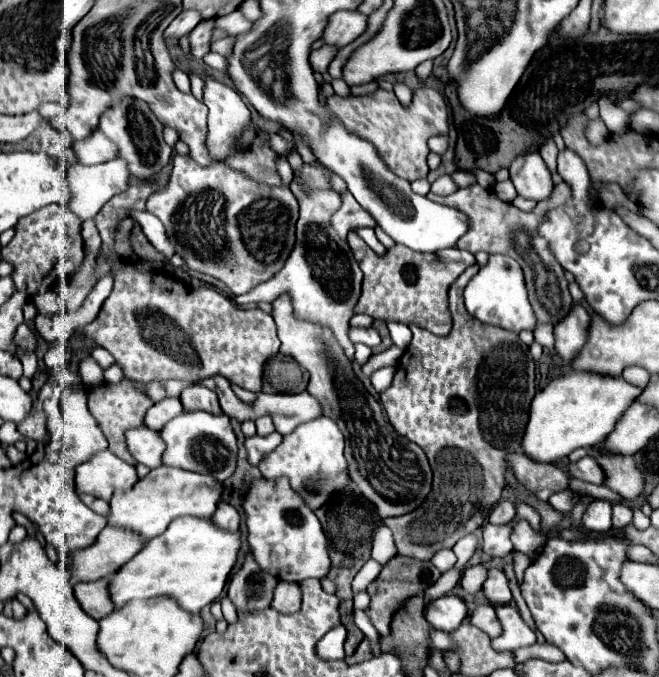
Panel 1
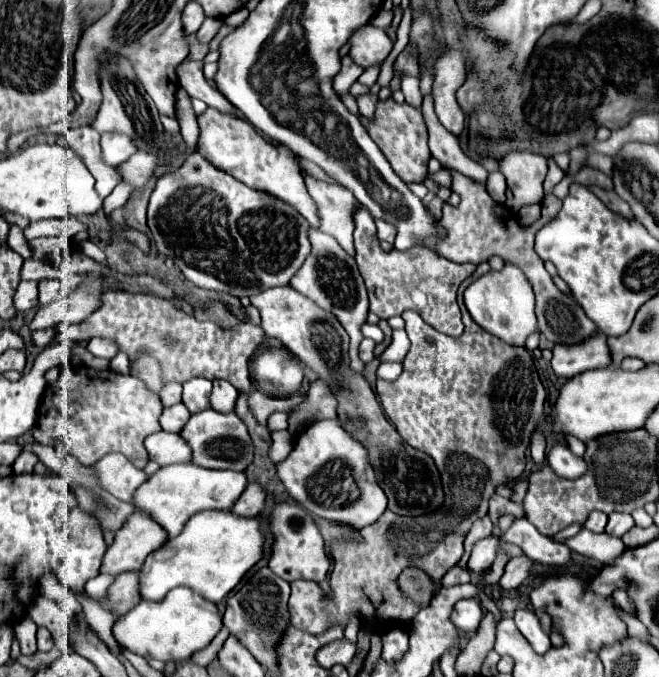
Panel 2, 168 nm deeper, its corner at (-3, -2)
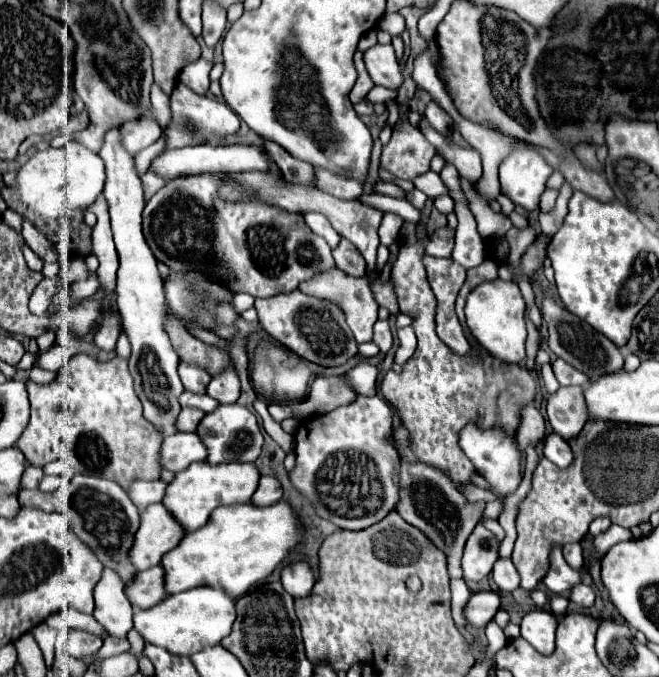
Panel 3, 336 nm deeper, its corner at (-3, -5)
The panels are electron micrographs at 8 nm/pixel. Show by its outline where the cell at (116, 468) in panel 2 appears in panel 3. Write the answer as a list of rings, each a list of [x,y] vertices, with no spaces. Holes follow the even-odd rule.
[[[135,479],[127,487],[127,495],[135,503],[137,509],[145,509],[151,503],[159,503],[165,495],[167,483],[155,479],[155,481],[145,481],[145,479]]]

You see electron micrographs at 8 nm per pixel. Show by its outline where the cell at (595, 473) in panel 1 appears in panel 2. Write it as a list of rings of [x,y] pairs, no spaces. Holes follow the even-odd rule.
[[[557,442],[551,448],[551,452],[547,454],[547,464],[561,478],[579,478],[587,470],[583,458],[571,454],[571,450],[569,450],[569,446],[565,442]]]

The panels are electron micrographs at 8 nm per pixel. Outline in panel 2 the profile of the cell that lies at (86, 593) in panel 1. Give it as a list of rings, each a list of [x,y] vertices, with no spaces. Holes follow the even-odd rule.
[[[123,572],[115,578],[113,586],[109,588],[109,602],[113,604],[115,614],[127,614],[133,606],[141,602],[139,594],[139,572]]]

